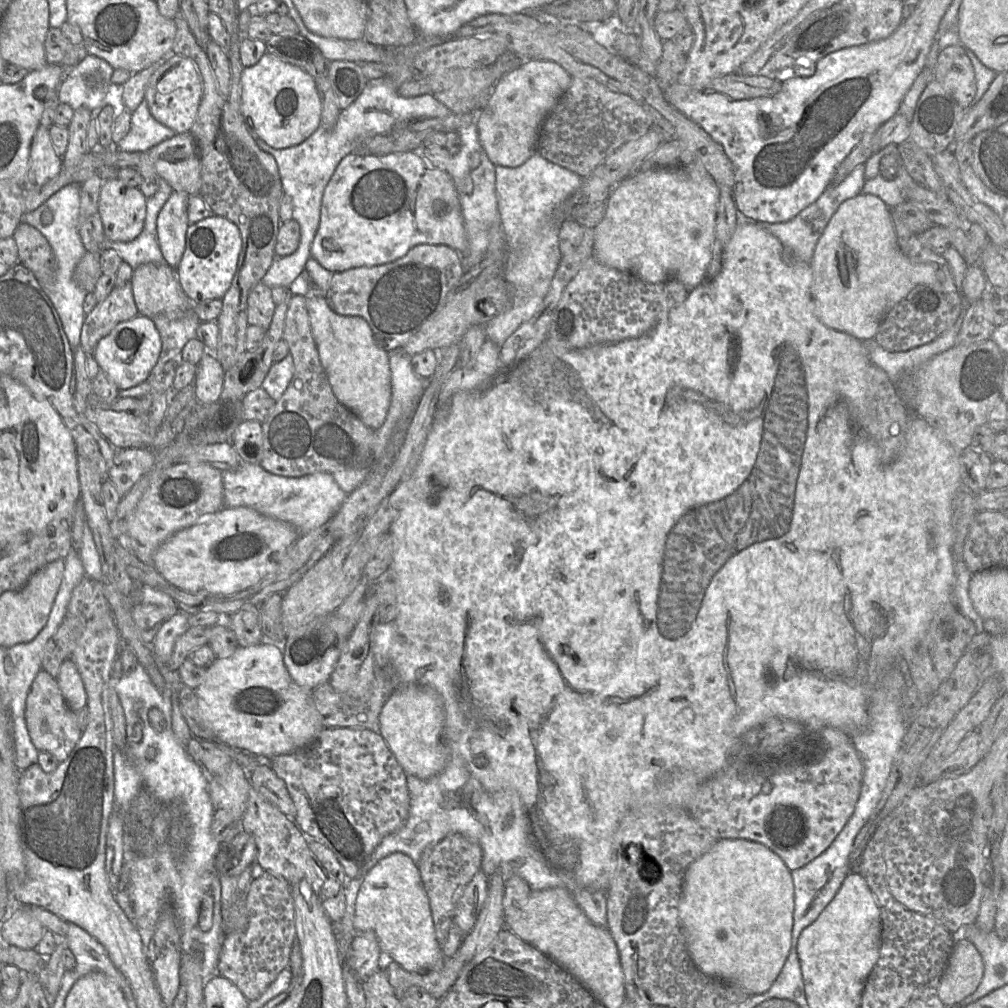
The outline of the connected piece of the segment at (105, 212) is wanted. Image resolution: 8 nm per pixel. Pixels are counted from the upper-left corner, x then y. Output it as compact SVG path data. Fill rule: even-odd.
M115 177L104 179L97 212L106 238L114 242L135 240L144 228L147 200L139 188Z

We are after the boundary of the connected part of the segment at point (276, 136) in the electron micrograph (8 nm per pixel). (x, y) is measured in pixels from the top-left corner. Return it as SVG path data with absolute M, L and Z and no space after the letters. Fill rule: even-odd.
M265 53L241 75L240 113L247 127L268 146L275 149L299 145L321 124L322 105L315 80L301 68L271 53Z

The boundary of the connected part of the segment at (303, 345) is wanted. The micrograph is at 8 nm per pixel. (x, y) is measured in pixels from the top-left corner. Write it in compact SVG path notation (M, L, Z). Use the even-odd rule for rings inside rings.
M293 294L290 298L283 340L293 358L294 373L282 397L261 422L262 457L259 465L272 474L284 477L349 472L345 476L336 475L339 487L349 495L381 458L396 424L405 417L413 416L426 380L414 372L412 356L402 350L389 352L390 405L383 425L379 429L371 429L344 407L332 392L312 334L305 296Z

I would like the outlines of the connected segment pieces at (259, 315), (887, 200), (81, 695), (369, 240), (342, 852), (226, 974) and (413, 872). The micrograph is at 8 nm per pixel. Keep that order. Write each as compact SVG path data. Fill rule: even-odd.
M263 282L256 284L248 295L247 319L249 325L256 325L268 330L276 307L271 289Z
M898 158L898 161L899 170L894 179L887 180L880 174L872 179L867 179L862 193L879 197L889 208L906 202L910 188L913 188L917 182L909 175L903 159Z
M70 658L61 664L56 680L70 709L73 711L85 710L87 707L85 685L77 666Z
M415 151L383 156L349 154L344 157L324 190L320 223L311 244L310 258L326 270L336 273L393 262L421 244L445 245L456 251L464 249L468 270L471 269L462 205L452 177Z
M323 728L317 739L308 747L292 753L278 755L267 761L276 775L285 782L289 795L295 805L296 814L294 821L305 836L311 836L318 842L328 847L336 855L349 878L355 878L362 867L370 859L375 848L381 840L390 833L398 830L407 820L409 815L409 792L407 789L406 772L398 764L386 742L378 732L366 728Z
M261 868L261 877L250 882L245 896L247 924L225 934L219 954L217 975L231 981L249 1001L258 999L285 968L290 967L290 954L297 937L295 906L288 881Z
M400 852L382 858L366 873L358 892L353 925L357 932L373 931L385 957L405 971L418 974L443 969L444 958L452 957L466 936L453 922L446 941L439 944L417 864Z

